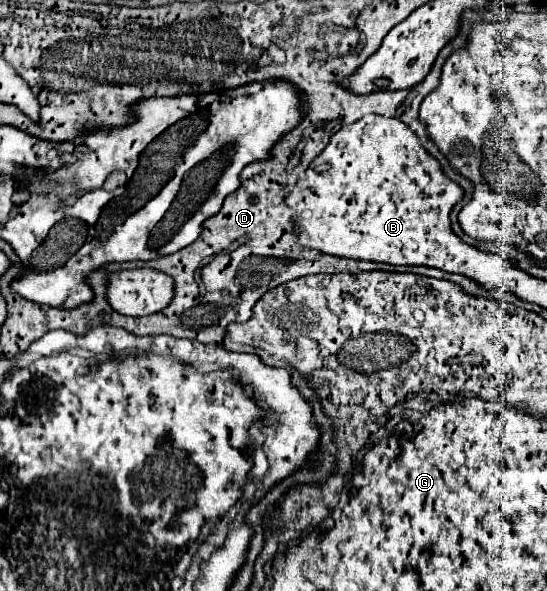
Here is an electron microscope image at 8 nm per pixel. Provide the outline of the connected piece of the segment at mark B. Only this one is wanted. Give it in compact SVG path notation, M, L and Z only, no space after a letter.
M364 115L330 139L328 147L310 163L306 179L300 179L286 197L286 205L296 211L296 223L300 225L298 237L304 247L358 261L424 265L460 273L474 281L478 277L482 279L482 251L466 245L450 229L448 215L460 199L462 189L442 173L440 163L428 155L408 125L392 117Z

